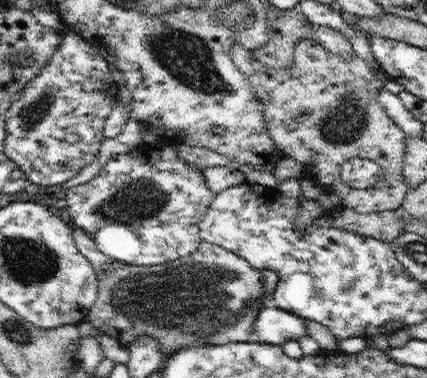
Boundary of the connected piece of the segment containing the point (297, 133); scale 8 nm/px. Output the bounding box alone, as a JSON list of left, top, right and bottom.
[230,37,410,213]

